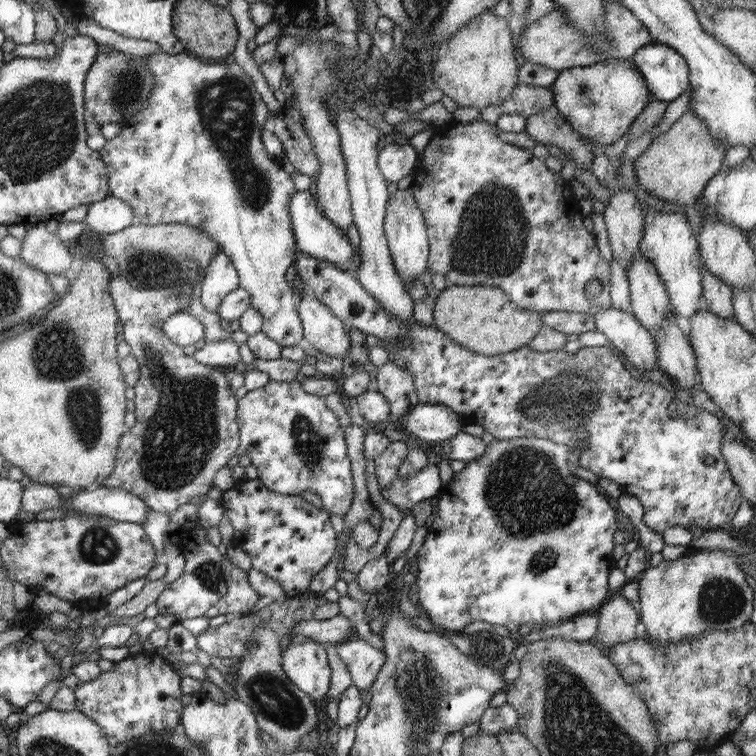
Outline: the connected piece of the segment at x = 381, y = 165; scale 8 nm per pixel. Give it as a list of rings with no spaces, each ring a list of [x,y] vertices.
[[[389,143],[377,156],[377,166],[389,183],[398,183],[414,172],[418,160],[418,152],[412,145]]]

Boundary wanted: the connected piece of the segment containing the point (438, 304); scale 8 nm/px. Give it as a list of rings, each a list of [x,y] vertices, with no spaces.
[[[448,285],[435,299],[436,328],[482,356],[496,356],[526,347],[544,326],[542,314],[518,307],[501,288]]]

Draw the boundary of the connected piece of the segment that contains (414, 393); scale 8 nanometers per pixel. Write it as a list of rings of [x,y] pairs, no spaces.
[[[393,352],[389,362],[378,369],[378,392],[390,405],[391,418],[396,421],[421,403],[413,376],[401,365],[395,364]]]

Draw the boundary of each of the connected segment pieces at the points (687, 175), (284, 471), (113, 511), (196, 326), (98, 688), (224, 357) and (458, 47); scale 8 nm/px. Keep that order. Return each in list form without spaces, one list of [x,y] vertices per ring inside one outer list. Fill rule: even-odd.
[[[688,110],[634,160],[634,173],[646,193],[678,206],[690,206],[700,201],[709,181],[724,169],[726,149],[718,145],[706,122]]]
[[[269,379],[264,388],[248,391],[238,400],[238,424],[242,454],[251,458],[257,468],[258,479],[274,492],[286,495],[299,495],[308,490],[320,497],[327,513],[344,516],[354,498],[351,462],[348,458],[345,432],[340,418],[326,403],[324,397],[306,393],[300,380],[277,381]]]
[[[91,487],[64,500],[64,509],[143,525],[148,505],[141,497],[121,488]]]
[[[186,312],[170,314],[164,321],[163,331],[174,344],[182,348],[196,344],[204,337],[204,325]]]
[[[144,651],[129,656],[121,662],[114,663],[109,672],[102,672],[94,680],[82,682],[73,688],[76,699],[76,710],[89,716],[96,725],[100,725],[106,736],[114,737],[118,743],[138,739],[147,734],[164,734],[164,730],[172,730],[179,726],[182,712],[182,690],[180,690],[180,674],[162,658],[162,652]]]
[[[232,339],[220,341],[208,341],[193,356],[202,364],[211,367],[218,366],[241,366],[241,357],[238,353],[238,344]]]
[[[489,8],[479,18],[474,18],[455,32],[455,35],[440,48],[433,68],[433,83],[459,107],[484,109],[504,103],[520,83],[518,60],[512,28],[506,18],[494,14]]]

